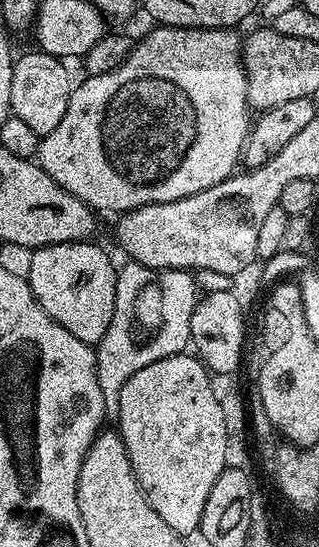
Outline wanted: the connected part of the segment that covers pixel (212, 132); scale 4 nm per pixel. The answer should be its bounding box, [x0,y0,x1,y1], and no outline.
[36,26,252,214]

